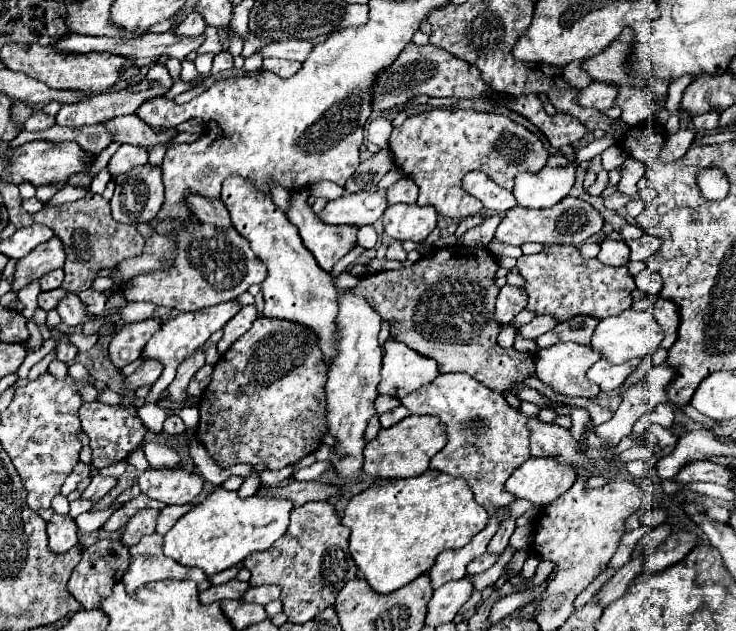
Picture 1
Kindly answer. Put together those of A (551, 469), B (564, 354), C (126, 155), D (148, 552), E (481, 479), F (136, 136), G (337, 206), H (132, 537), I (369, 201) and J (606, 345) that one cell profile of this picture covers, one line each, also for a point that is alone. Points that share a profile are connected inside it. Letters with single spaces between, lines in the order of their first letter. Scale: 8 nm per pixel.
A
B
C
D
E
F
G I
H
J

